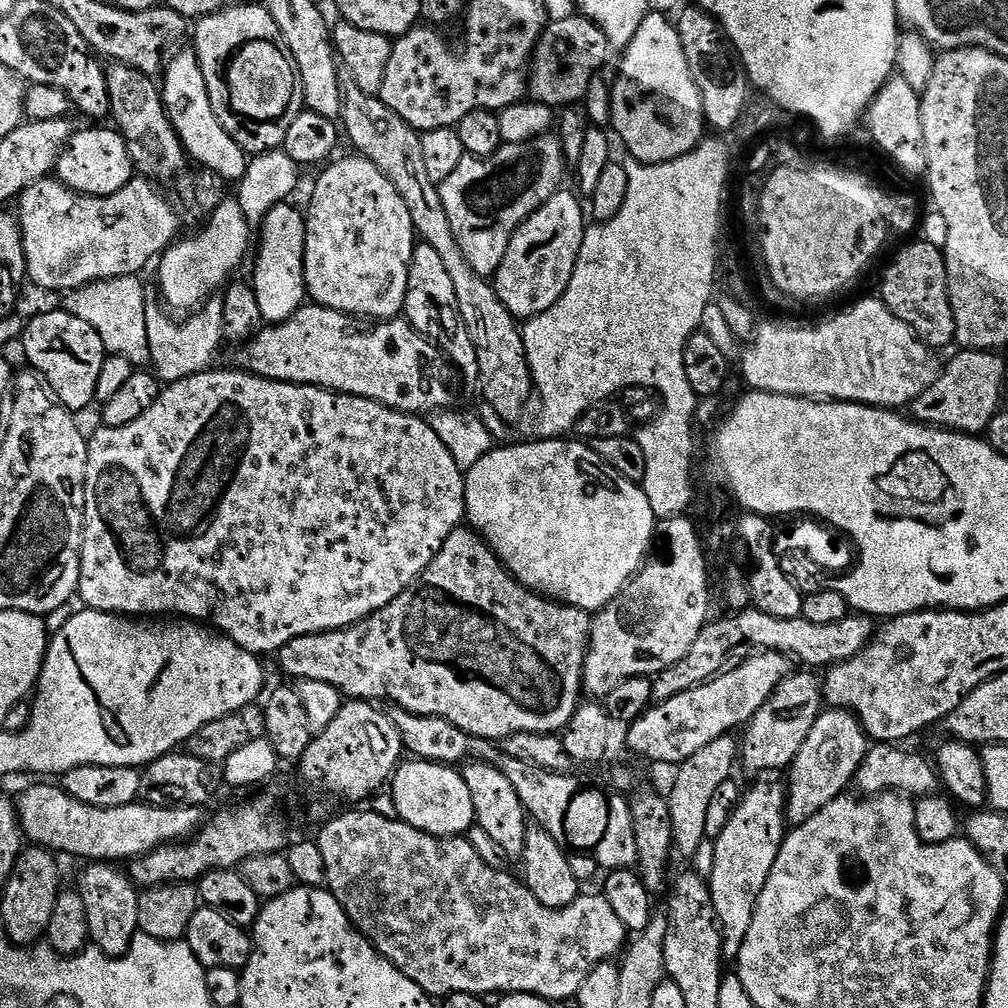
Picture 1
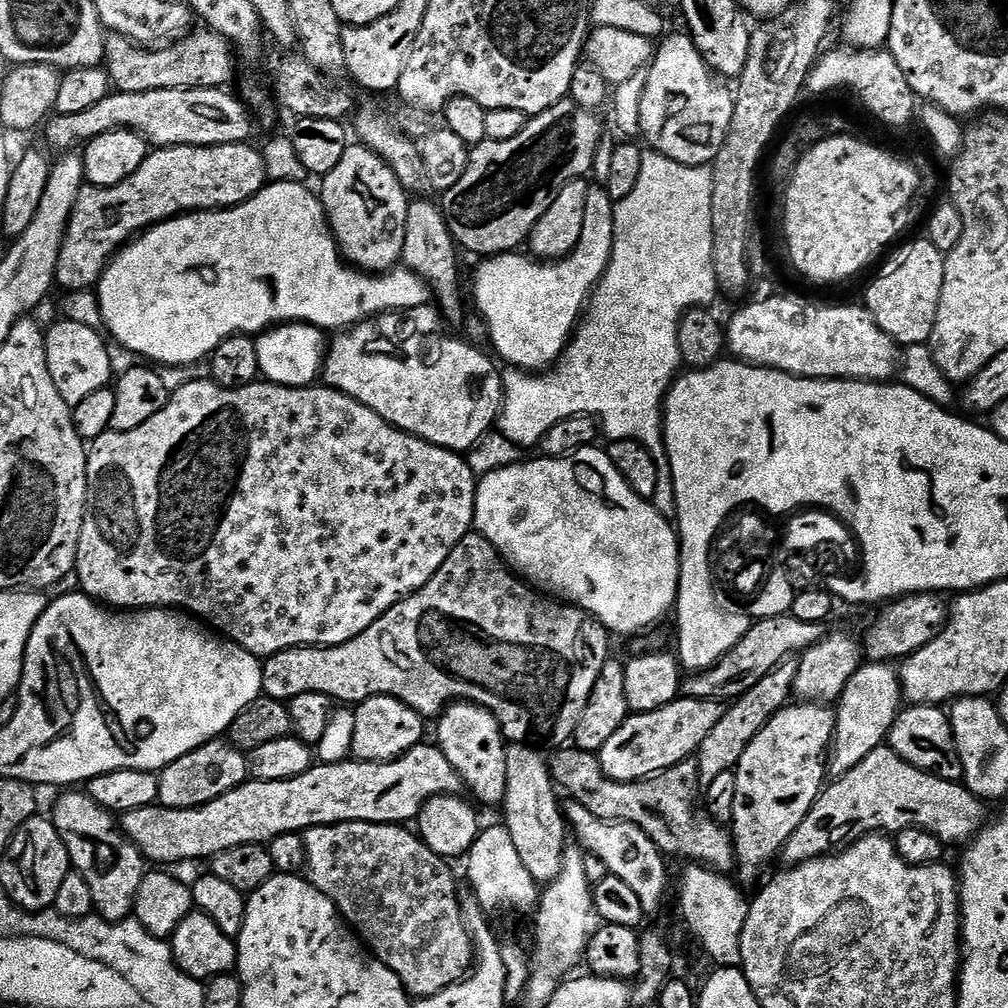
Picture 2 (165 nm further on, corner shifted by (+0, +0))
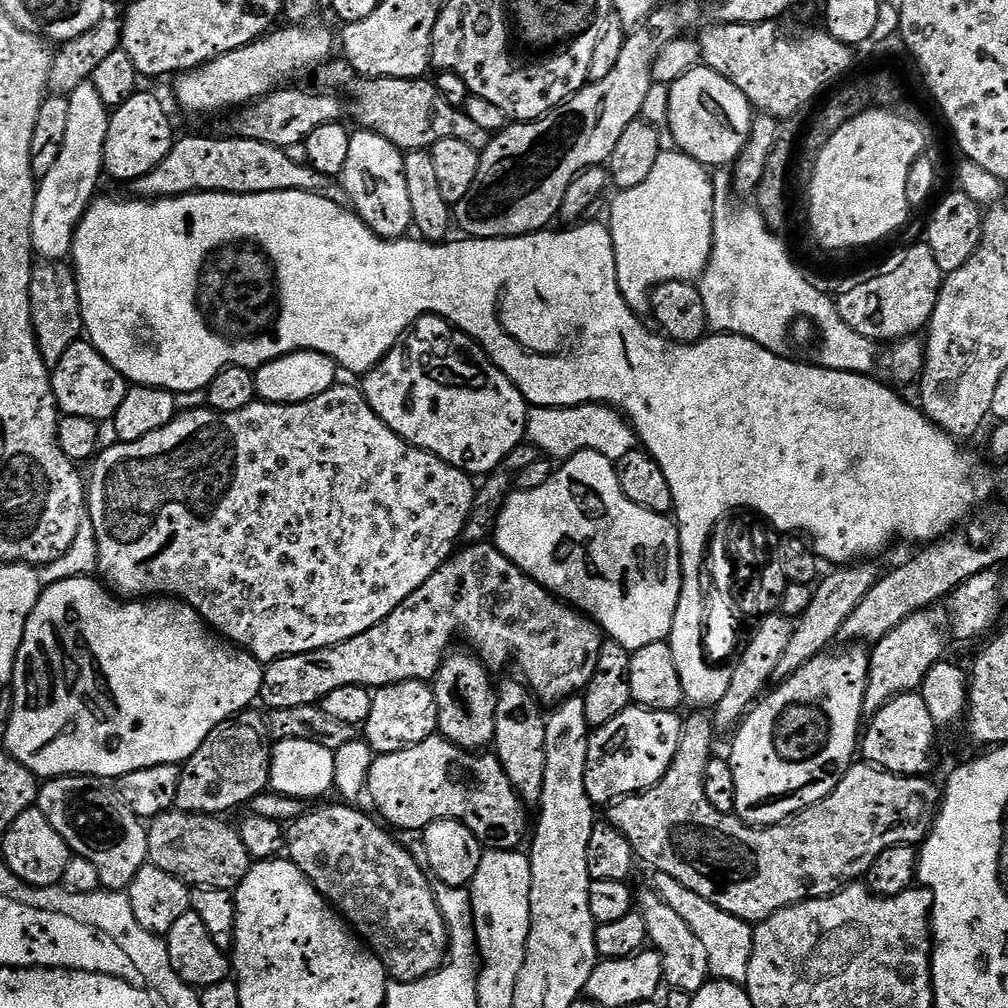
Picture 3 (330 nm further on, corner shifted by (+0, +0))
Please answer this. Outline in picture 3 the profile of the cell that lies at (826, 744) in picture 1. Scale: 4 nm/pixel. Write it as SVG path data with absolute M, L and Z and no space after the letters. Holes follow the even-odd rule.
M932 610L916 612L910 618L906 618L906 622L894 626L894 630L886 634L886 638L871 645L868 658L868 685L864 695L865 713L873 714L882 710L886 702L890 702L895 696L901 696L904 692L917 691L927 672L935 664L941 663L945 629L942 624L940 629L938 618L934 613Z

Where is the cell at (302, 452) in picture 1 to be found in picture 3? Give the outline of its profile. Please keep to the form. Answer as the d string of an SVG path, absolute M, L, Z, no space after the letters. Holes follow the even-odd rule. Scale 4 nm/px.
M337 386L310 398L306 402L298 402L297 404L257 402L233 412L215 412L210 407L181 411L166 426L162 426L162 430L154 430L154 434L146 434L146 438L138 438L138 442L126 442L125 444L112 442L112 445L107 448L108 445L95 457L94 463L91 465L91 467L93 466L92 477L89 475L86 480L86 520L92 524L94 534L97 536L98 568L101 573L104 571L108 575L109 581L107 580L107 583L124 598L164 597L184 601L208 623L209 628L215 630L225 640L232 641L237 648L243 648L245 652L249 652L255 660L260 661L261 665L264 666L270 665L284 656L306 654L319 648L329 648L335 644L341 644L385 620L403 600L410 598L410 594L414 594L414 590L421 588L445 564L449 556L453 555L454 549L457 547L456 539L459 541L463 537L464 525L467 523L473 508L473 477L469 476L467 472L450 466L432 452L423 452L421 448L406 443L398 434L394 434L394 430L390 430L390 426L386 426L386 422L382 422L382 418L378 418L378 414L374 414L374 410L368 404L368 399L359 387L343 388L343 386Z

